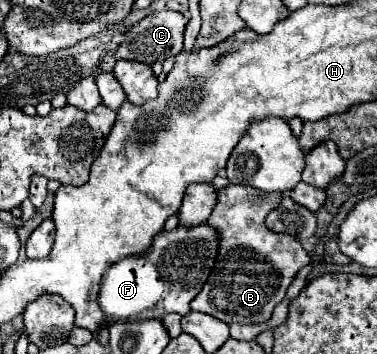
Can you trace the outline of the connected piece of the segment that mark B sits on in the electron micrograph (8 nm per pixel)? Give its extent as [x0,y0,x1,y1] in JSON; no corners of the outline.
[191,185,311,325]

